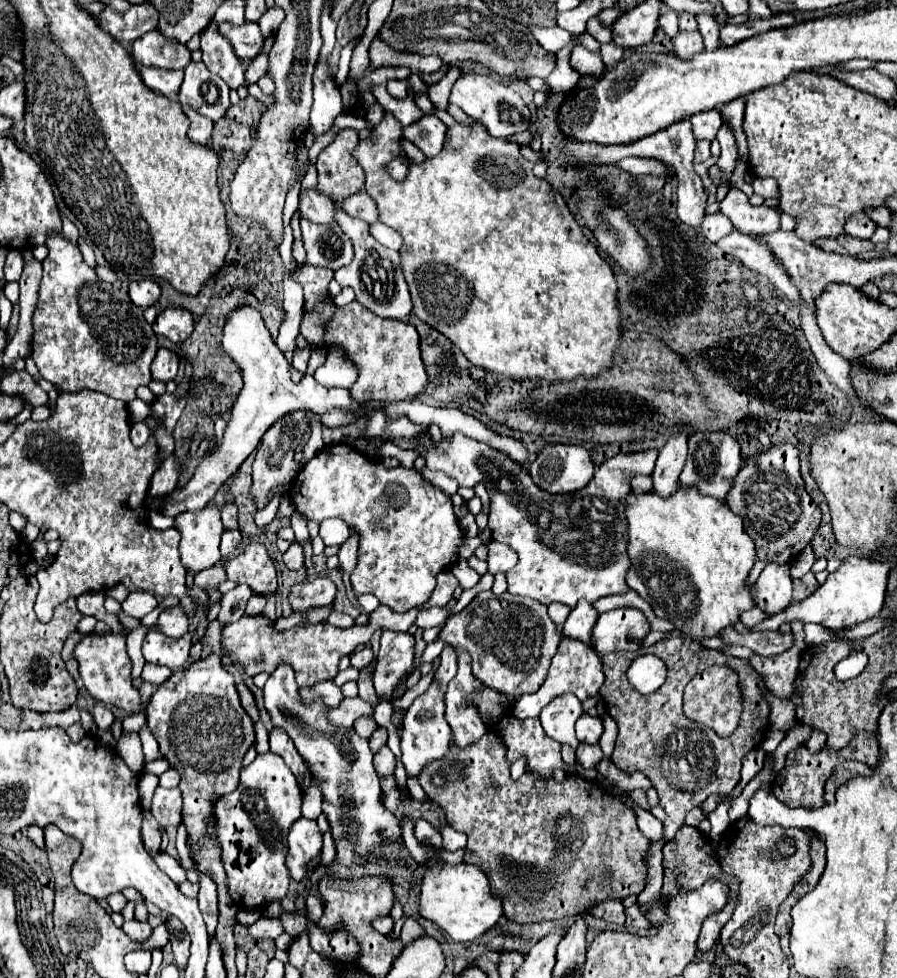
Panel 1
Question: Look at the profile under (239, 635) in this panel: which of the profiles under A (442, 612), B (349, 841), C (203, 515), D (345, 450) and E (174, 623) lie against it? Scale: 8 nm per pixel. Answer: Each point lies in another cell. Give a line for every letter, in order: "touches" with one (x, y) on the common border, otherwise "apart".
A: touches (431, 606)
B: touches (291, 668)
C: apart
D: touches (419, 605)
E: apart

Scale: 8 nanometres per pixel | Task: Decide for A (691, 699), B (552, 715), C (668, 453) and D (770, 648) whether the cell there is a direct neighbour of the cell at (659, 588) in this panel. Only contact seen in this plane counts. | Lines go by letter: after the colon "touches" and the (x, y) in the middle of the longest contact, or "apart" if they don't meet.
A: apart
B: apart
C: touches (665, 496)
D: touches (724, 629)

